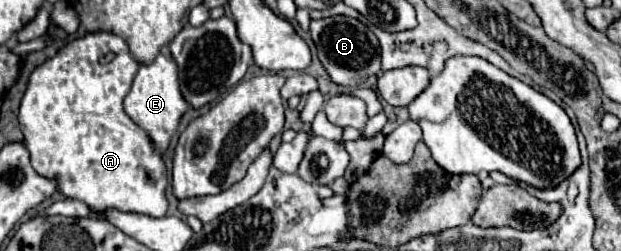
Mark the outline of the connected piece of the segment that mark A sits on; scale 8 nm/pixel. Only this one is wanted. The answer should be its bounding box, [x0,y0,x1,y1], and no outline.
[18,31,168,217]

